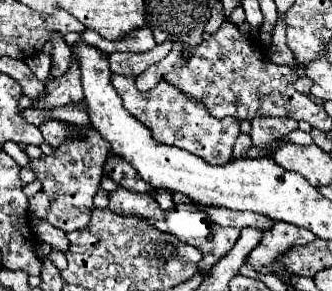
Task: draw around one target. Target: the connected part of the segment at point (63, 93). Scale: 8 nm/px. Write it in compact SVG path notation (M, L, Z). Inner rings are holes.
M73 53L69 73L63 73L57 79L49 79L45 85L47 85L47 95L43 99L39 99L37 103L33 103L33 107L39 107L39 109L43 109L43 107L61 107L61 105L69 105L73 101L83 99L81 71L79 71L75 53Z

